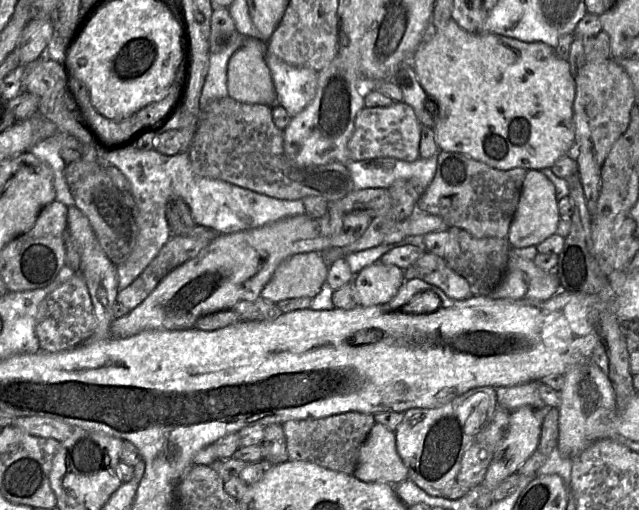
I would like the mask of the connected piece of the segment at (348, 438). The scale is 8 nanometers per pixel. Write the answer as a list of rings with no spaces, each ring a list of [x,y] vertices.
[[[349,411],[318,419],[289,420],[281,425],[286,437],[287,454],[291,460],[312,462],[353,475],[361,446],[375,424],[374,415]]]

